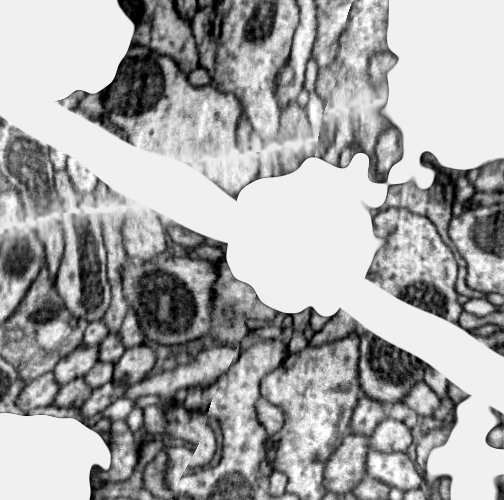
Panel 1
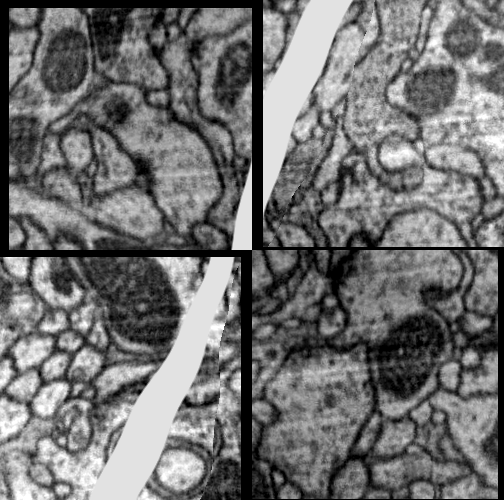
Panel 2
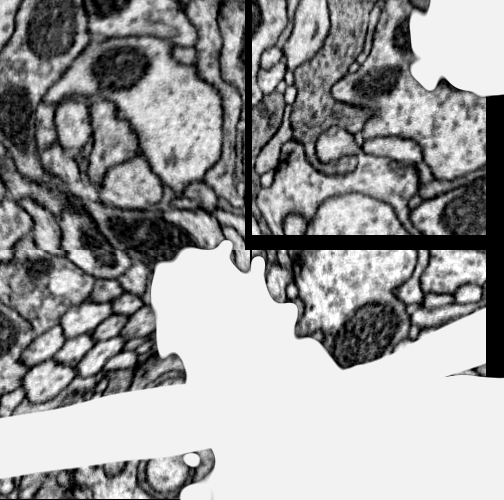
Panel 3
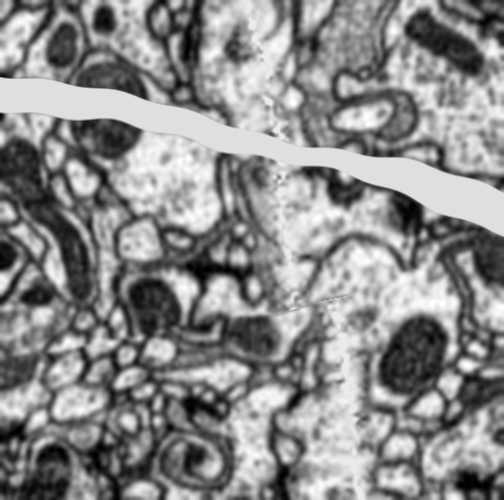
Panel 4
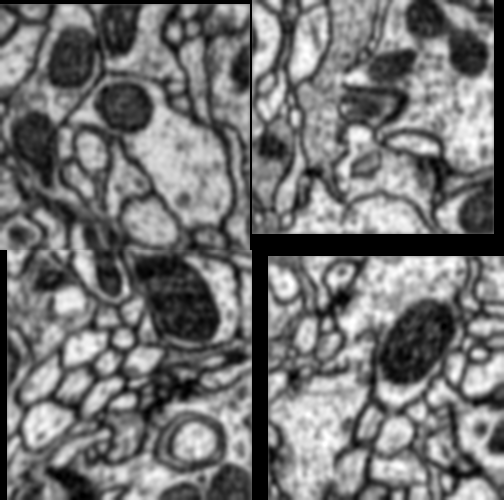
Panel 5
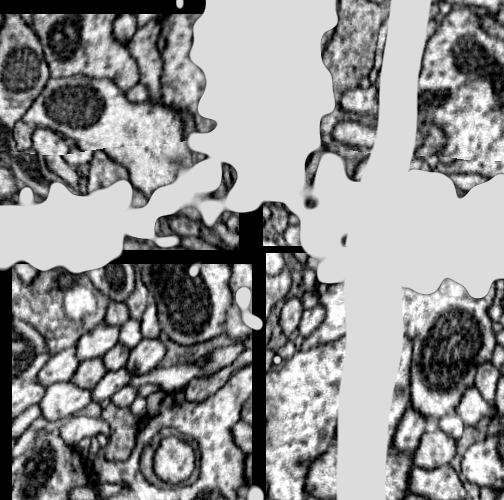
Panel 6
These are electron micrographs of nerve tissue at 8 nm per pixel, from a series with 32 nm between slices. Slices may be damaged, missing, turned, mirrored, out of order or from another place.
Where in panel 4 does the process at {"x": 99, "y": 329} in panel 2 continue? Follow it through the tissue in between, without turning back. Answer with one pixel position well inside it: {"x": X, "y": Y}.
{"x": 118, "y": 323}

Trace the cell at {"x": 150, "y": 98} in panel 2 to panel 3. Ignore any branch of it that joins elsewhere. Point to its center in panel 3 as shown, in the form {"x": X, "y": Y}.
{"x": 185, "y": 55}

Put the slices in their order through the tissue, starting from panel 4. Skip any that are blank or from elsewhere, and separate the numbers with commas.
4, 1, 6, 5, 3, 2

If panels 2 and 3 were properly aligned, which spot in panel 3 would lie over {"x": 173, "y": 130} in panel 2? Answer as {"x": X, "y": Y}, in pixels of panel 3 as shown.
{"x": 188, "y": 87}

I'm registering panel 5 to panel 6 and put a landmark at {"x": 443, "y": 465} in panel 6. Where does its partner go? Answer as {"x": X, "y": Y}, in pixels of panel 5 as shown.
{"x": 403, "y": 449}

